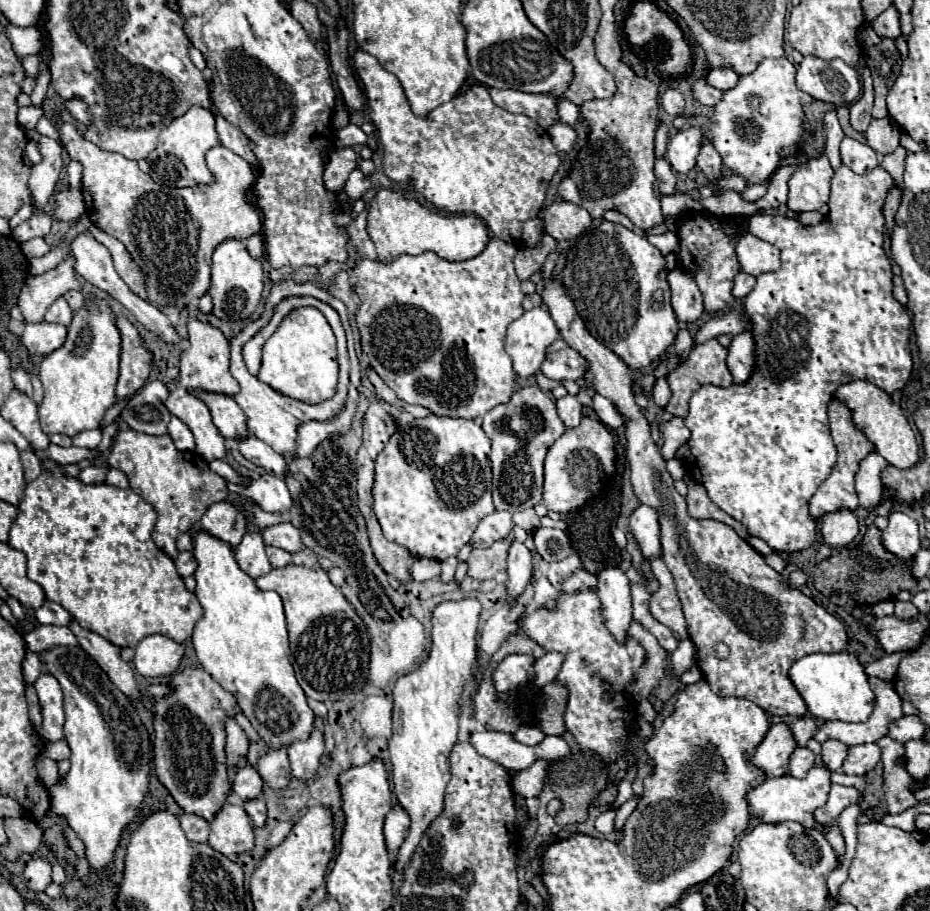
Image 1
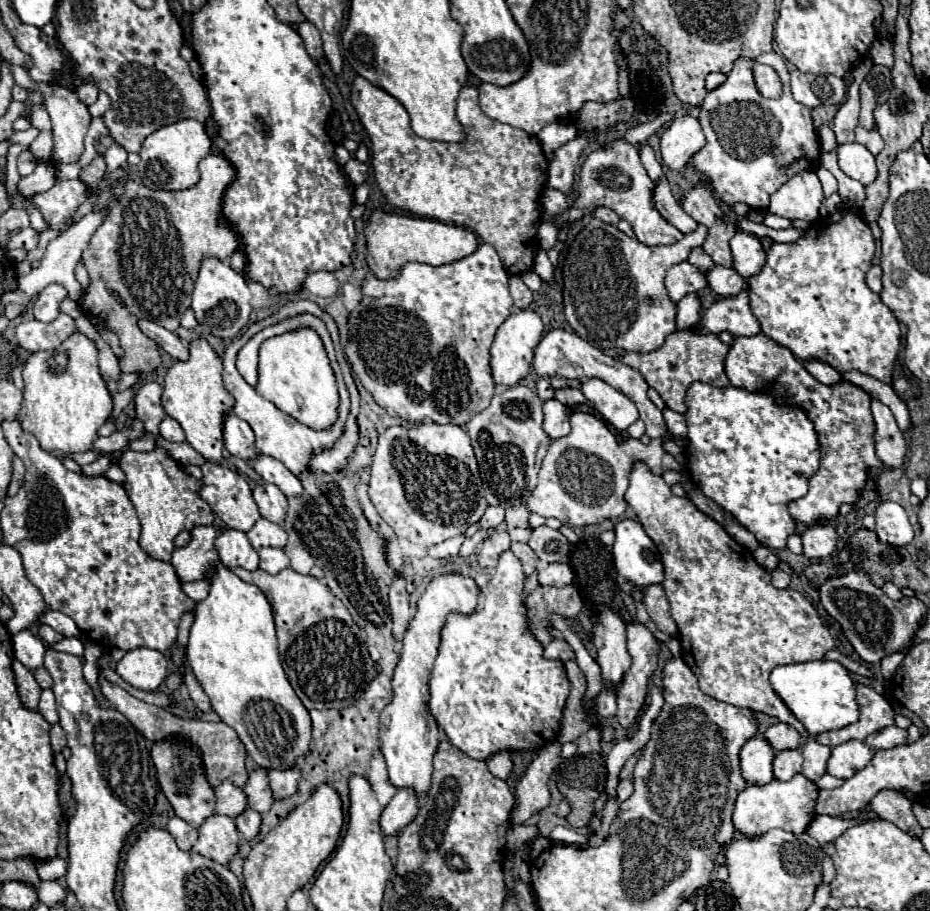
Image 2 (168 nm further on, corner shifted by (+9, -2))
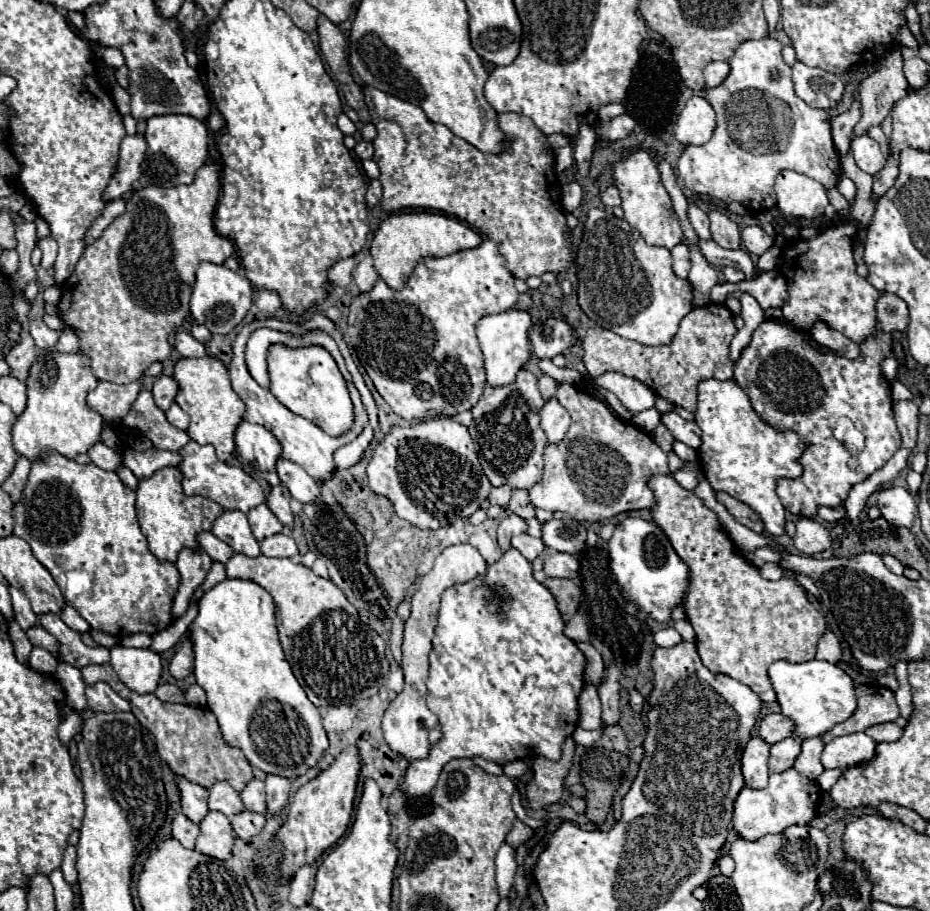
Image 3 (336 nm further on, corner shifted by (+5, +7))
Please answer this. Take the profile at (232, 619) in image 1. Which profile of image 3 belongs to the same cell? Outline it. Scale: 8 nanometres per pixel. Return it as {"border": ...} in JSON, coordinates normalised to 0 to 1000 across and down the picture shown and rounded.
{"border":[[[242,636],[231,642],[214,660],[214,673],[203,686],[203,701],[210,719],[210,745],[220,756],[223,776],[231,783],[246,818],[257,820],[270,840],[302,853],[322,853],[343,835],[354,820],[345,785],[330,767],[306,723],[296,688],[296,662],[281,642],[263,636]]]}

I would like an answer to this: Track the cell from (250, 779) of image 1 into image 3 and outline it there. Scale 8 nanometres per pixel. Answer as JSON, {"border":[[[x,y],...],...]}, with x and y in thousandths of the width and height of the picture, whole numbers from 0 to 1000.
{"border":[[[235,857],[225,866],[225,888],[238,890],[244,897],[251,897],[253,892],[261,890],[263,884],[259,881],[259,873],[255,868],[251,868],[251,864],[246,859]]]}

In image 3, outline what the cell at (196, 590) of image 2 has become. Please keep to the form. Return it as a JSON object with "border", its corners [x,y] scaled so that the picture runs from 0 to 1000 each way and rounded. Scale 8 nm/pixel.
{"border":[[[251,607],[242,625],[244,633],[270,636],[291,651],[298,666],[300,704],[337,774],[380,774],[408,759],[412,743],[418,739],[414,706],[401,690],[388,684],[384,668],[356,636],[343,633],[313,614],[291,614],[285,609],[266,611]]]}

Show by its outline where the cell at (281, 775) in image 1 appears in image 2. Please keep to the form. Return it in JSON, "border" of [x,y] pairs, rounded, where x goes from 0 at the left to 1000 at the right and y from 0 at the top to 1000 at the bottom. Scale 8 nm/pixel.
{"border":[[[283,843],[268,850],[268,856],[266,856],[261,869],[268,878],[266,880],[268,887],[272,887],[278,894],[287,891],[294,883],[294,872],[289,869],[289,861],[287,861],[287,847]]]}

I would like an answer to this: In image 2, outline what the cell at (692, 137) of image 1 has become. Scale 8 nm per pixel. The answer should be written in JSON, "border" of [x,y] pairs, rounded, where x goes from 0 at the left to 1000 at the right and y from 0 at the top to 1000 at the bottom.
{"border":[[[743,125],[726,130],[711,149],[711,171],[722,187],[732,187],[756,160],[756,141]]]}

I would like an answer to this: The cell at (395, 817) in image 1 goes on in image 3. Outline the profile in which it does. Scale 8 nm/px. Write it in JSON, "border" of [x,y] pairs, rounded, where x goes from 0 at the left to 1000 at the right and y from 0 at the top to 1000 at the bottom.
{"border":[[[556,603],[543,605],[534,618],[524,622],[519,633],[483,644],[476,651],[459,745],[459,776],[470,785],[476,811],[463,820],[459,833],[440,838],[433,855],[440,877],[461,873],[476,840],[489,831],[519,831],[537,840],[577,829],[592,835],[603,831],[605,811],[620,798],[620,765],[629,752],[629,721],[620,708],[605,697],[605,688],[608,684],[595,653],[573,636],[571,618]]]}

